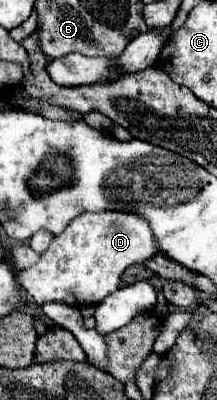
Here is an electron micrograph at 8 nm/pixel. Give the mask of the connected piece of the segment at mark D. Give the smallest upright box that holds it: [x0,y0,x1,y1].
[18,211,158,305]

